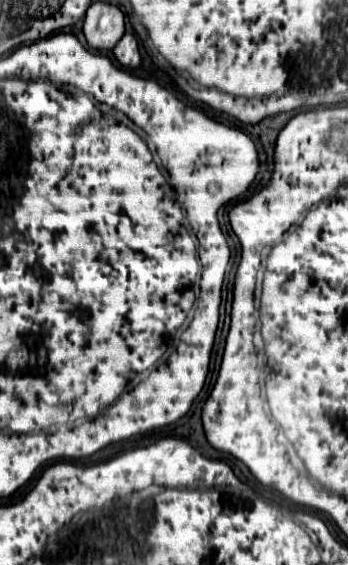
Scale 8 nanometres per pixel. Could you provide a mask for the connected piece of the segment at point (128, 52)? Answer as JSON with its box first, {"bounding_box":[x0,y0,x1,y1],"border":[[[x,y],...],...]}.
{"bounding_box":[112,34,140,68],"border":[[[124,34],[112,52],[122,66],[126,66],[126,68],[140,66],[140,50],[138,50],[138,42],[132,34]]]}

